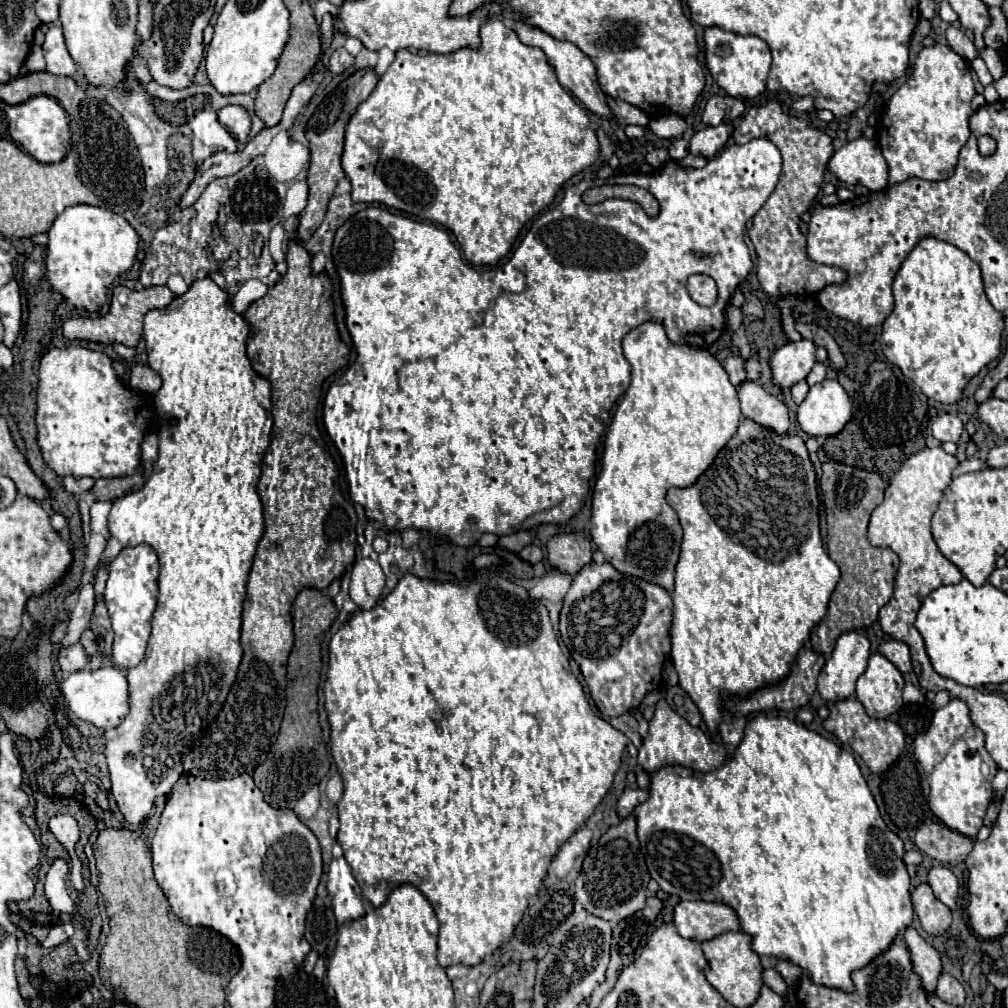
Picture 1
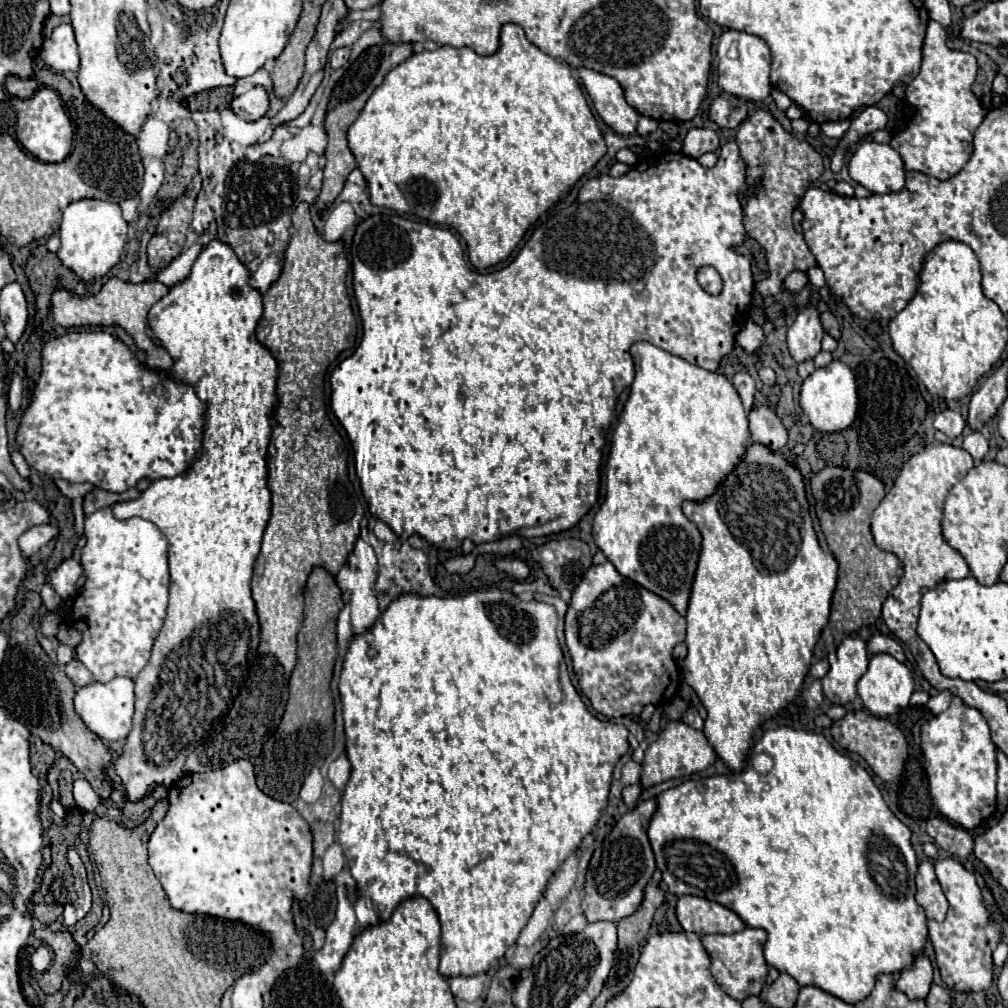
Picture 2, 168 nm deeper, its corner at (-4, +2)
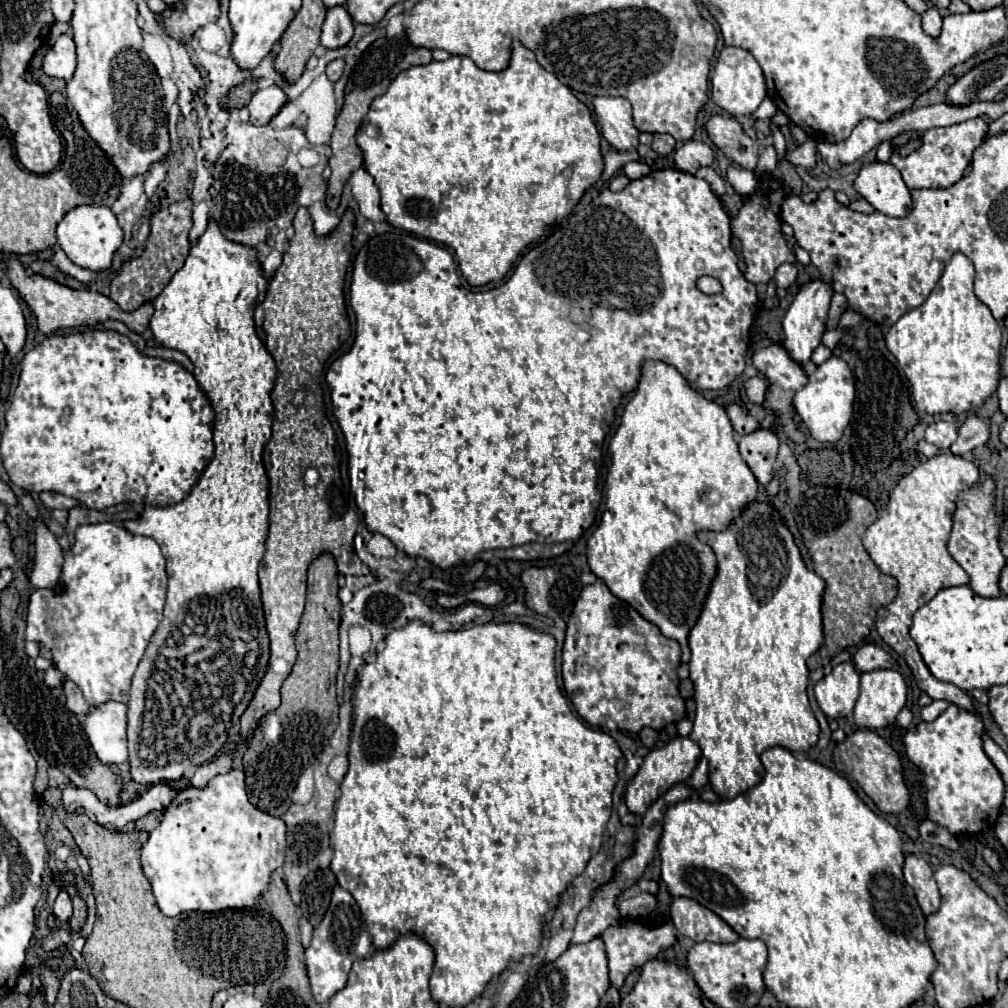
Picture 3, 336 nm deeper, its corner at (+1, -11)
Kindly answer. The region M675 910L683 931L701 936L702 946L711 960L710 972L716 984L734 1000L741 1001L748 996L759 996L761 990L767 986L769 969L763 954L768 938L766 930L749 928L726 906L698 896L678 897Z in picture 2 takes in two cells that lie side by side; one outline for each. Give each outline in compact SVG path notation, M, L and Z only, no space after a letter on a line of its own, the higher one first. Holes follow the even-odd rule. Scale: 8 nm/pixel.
M682 895L676 904L676 916L684 932L694 934L732 934L746 928L736 913L706 898Z
M749 927L732 934L701 935L702 946L711 960L712 977L716 980L716 984L734 1000L741 1001L748 996L759 996L761 990L767 986L769 965L763 954L767 938L766 930Z

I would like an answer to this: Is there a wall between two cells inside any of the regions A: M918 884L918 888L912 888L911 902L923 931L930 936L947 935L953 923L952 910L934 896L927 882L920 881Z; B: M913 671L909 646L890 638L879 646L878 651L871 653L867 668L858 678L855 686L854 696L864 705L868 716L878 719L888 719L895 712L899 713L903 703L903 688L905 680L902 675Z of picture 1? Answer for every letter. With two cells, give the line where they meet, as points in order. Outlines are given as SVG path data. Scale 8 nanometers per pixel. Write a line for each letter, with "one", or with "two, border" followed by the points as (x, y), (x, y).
A: one
B: two, border (877, 652), (879, 651), (902, 674)

